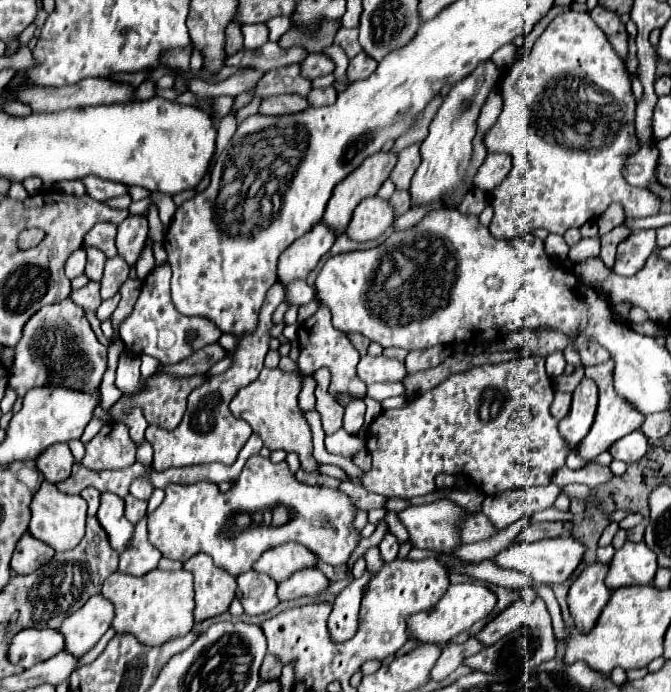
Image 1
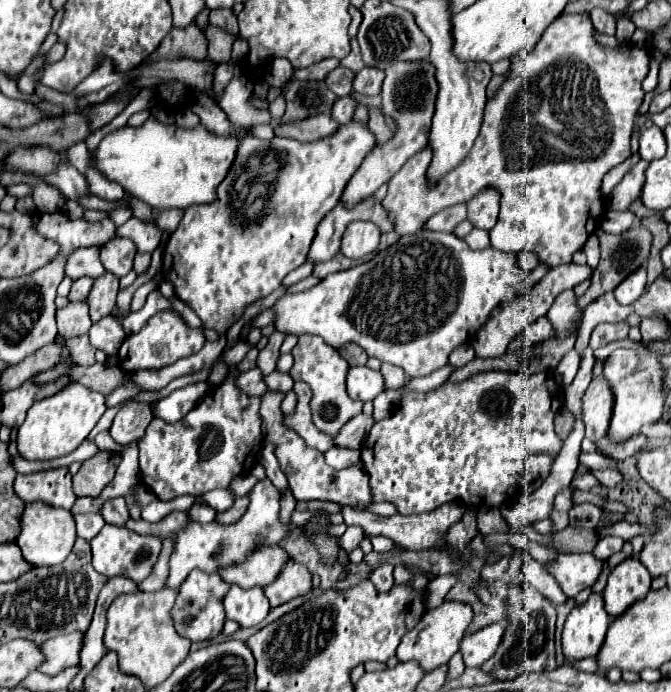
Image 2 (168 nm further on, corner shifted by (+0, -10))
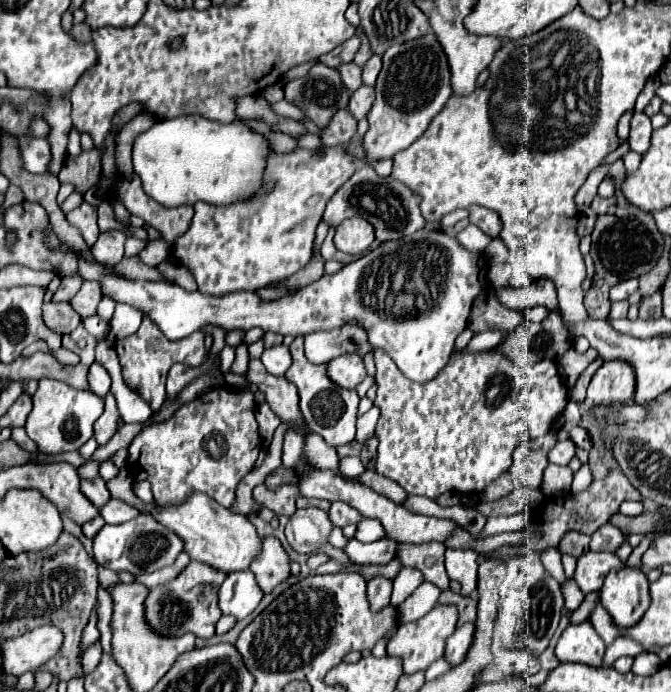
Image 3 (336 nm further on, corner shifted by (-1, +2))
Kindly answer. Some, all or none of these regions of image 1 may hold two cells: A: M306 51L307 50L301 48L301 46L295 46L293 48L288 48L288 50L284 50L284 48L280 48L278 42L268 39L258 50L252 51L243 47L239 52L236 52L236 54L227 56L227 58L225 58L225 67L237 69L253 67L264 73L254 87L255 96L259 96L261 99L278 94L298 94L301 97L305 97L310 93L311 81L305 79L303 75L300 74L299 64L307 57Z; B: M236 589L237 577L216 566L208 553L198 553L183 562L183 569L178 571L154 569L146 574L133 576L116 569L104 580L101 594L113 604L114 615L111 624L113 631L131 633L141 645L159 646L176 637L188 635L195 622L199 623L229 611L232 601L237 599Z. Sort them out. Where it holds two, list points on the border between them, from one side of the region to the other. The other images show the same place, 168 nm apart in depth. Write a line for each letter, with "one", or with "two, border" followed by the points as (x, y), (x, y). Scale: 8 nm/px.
A: two, border (298, 65), (286, 64), (269, 69), (264, 73)
B: two, border (183, 569), (186, 569), (192, 576), (193, 617), (195, 621)

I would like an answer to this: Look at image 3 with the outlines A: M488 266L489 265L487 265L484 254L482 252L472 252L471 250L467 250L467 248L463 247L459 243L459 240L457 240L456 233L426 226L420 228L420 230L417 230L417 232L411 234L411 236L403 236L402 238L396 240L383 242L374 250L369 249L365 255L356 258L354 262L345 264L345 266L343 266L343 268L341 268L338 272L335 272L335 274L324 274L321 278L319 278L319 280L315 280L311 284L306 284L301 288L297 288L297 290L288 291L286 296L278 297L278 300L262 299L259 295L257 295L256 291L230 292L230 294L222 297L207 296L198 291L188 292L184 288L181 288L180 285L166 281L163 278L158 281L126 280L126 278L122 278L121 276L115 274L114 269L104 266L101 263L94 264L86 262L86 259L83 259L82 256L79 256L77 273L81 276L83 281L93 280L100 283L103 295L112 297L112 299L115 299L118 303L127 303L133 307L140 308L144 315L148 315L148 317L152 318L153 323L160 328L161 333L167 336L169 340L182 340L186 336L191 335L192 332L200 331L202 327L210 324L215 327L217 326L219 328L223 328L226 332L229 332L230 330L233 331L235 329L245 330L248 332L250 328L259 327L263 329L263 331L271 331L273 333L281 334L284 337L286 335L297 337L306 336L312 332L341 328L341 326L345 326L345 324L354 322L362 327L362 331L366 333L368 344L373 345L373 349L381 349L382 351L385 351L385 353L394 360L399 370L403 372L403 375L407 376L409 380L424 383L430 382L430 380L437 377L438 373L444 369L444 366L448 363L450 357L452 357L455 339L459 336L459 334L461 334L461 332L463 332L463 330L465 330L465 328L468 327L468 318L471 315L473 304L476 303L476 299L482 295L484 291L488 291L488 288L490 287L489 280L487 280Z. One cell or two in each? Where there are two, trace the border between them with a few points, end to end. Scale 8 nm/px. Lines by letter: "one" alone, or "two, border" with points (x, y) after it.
A: one

